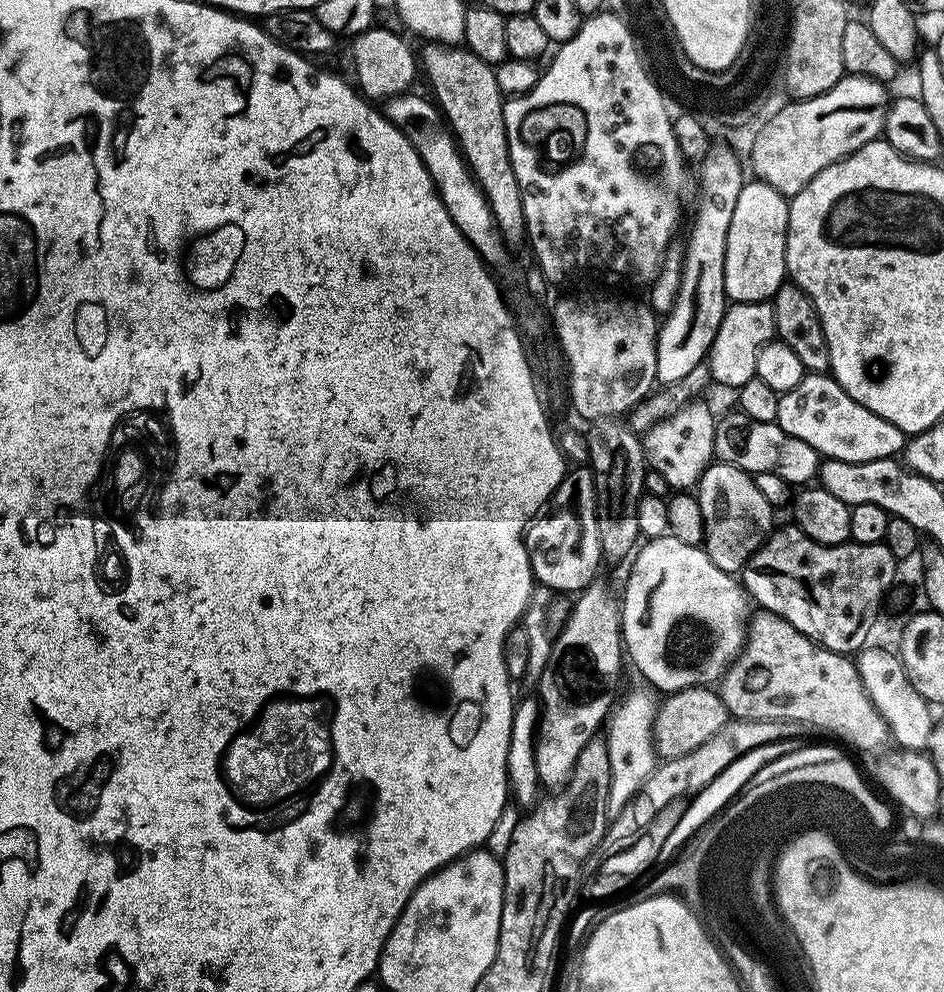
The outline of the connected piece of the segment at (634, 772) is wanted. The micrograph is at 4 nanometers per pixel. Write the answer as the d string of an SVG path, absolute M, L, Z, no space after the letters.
M636 696L620 713L618 712L611 717L610 725L612 724L612 726L606 733L608 753L610 754L610 770L612 771L610 798L608 799L609 817L616 816L632 803L636 791L643 786L646 778L650 778L650 774L656 769L658 763L656 747L650 735L654 704L651 704L644 696Z

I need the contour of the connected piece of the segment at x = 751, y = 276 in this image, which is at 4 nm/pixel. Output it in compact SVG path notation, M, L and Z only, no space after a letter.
M763 182L745 183L726 234L724 295L737 304L768 302L786 280L786 238L789 201Z

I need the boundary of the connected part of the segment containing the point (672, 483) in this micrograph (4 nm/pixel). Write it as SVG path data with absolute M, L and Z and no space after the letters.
M688 404L677 410L673 416L657 419L648 432L643 433L644 458L647 467L660 472L672 490L692 490L700 475L709 471L713 463L712 442L716 424L712 412L704 404Z

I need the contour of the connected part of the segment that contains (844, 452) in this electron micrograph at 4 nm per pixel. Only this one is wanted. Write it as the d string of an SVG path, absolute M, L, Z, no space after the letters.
M808 372L794 390L781 395L776 423L785 434L806 442L806 446L829 460L886 460L895 457L906 444L906 434L898 430L898 426L886 422L886 418L878 418L874 410L866 410L866 406L854 402L854 398L842 390L831 374L822 372Z

